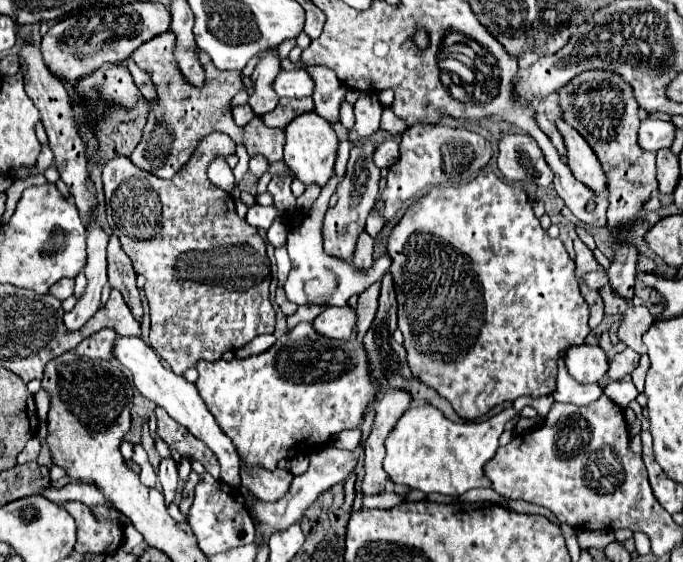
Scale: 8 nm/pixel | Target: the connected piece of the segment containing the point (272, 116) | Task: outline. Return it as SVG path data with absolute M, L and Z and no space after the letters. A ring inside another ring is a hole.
M305 97L305 99L279 99L277 107L269 113L263 115L263 121L275 127L285 127L289 125L297 115L303 115L307 111L313 111L313 99ZM285 123L285 125L279 125Z

